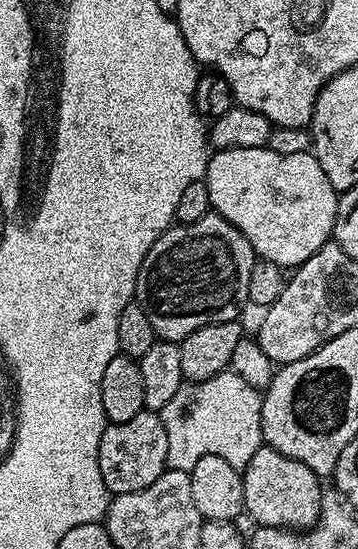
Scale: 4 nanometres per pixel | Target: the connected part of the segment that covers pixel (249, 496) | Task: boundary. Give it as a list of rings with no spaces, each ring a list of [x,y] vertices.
[[[262,447],[254,455],[252,461],[248,463],[246,469],[241,470],[242,482],[244,483],[244,503],[245,512],[250,513],[255,526],[267,525],[277,529],[296,529],[305,531],[313,525],[318,518],[320,503],[324,492],[323,482],[304,463],[296,459],[288,459],[288,455],[280,455],[280,451],[269,447]]]

